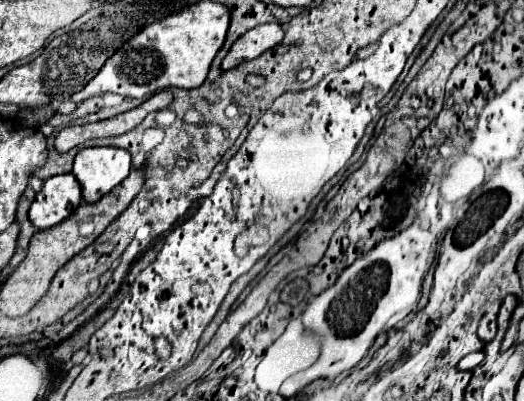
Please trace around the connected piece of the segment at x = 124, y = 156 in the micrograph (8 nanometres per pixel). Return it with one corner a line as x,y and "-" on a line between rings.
91,147
75,155
73,175
81,183
87,203
99,201
131,171
131,153
119,147

